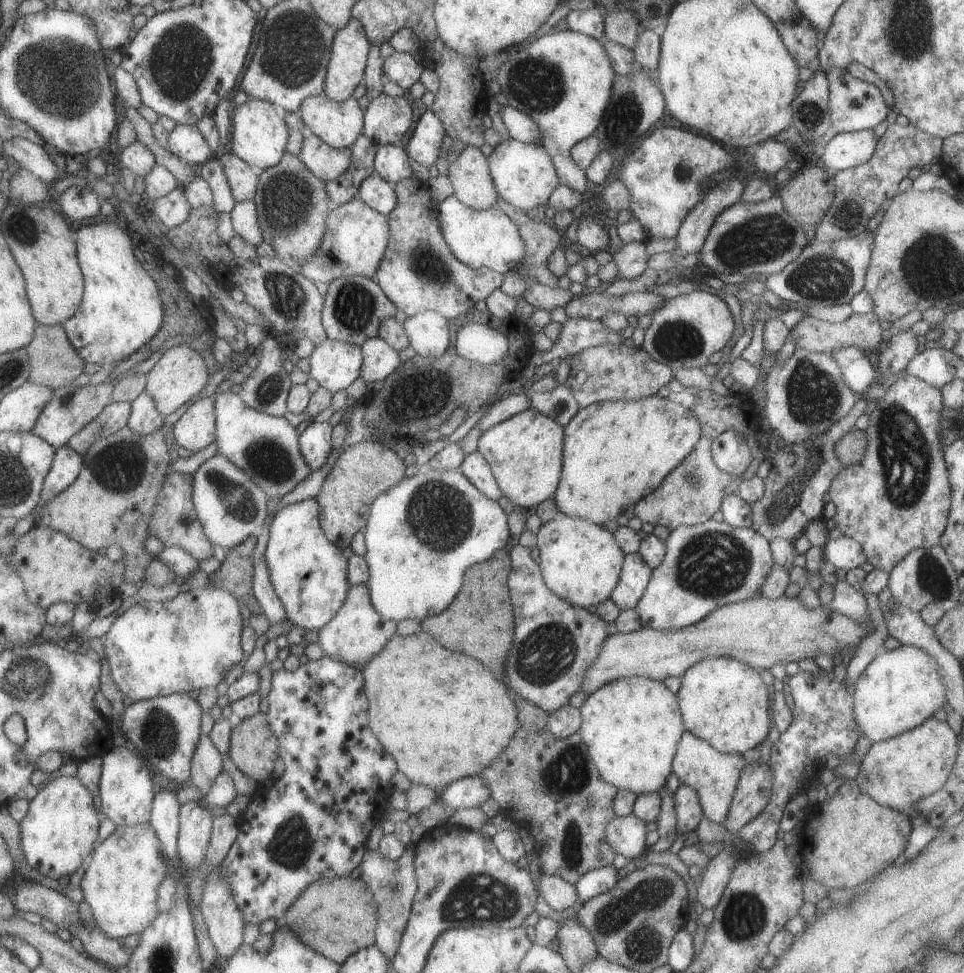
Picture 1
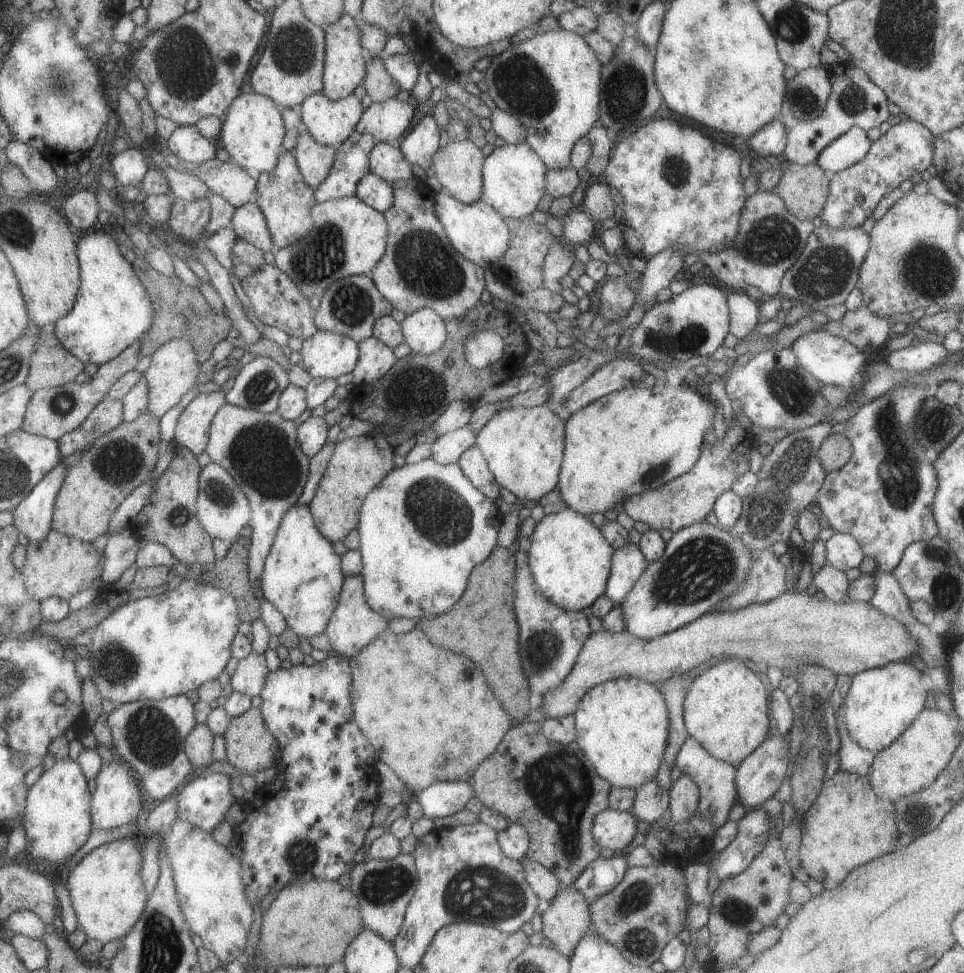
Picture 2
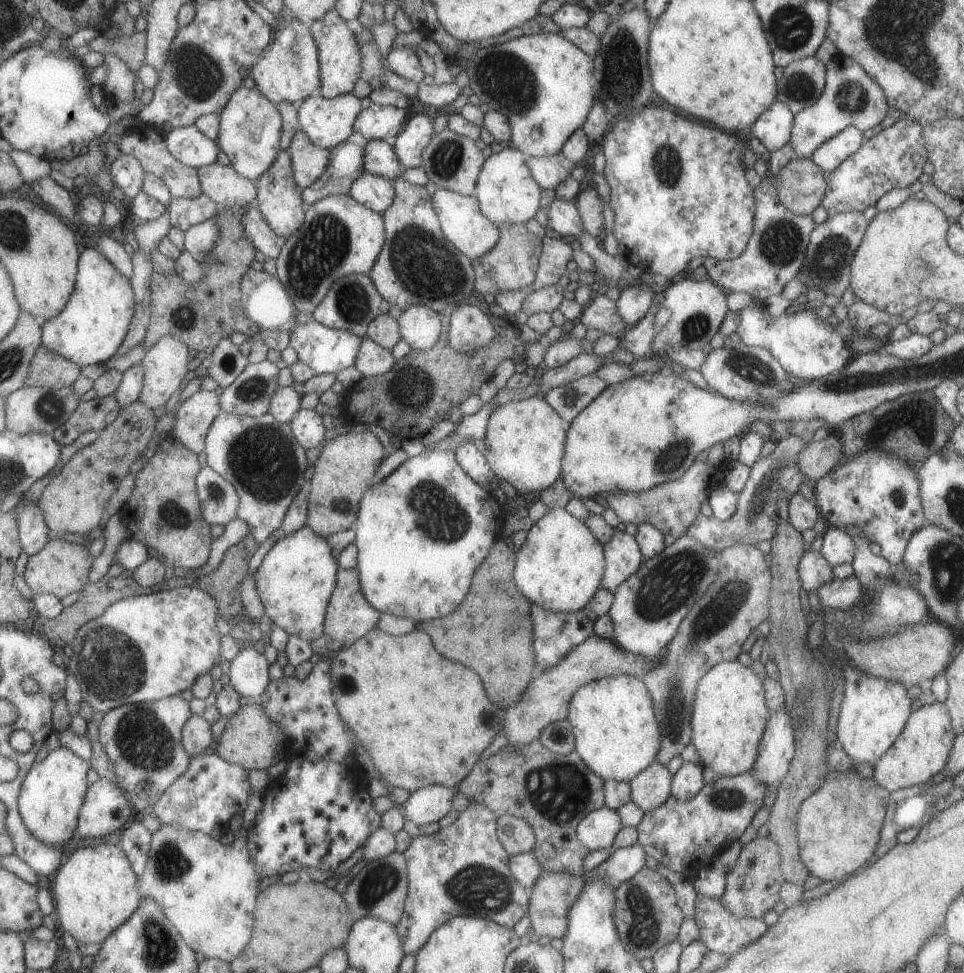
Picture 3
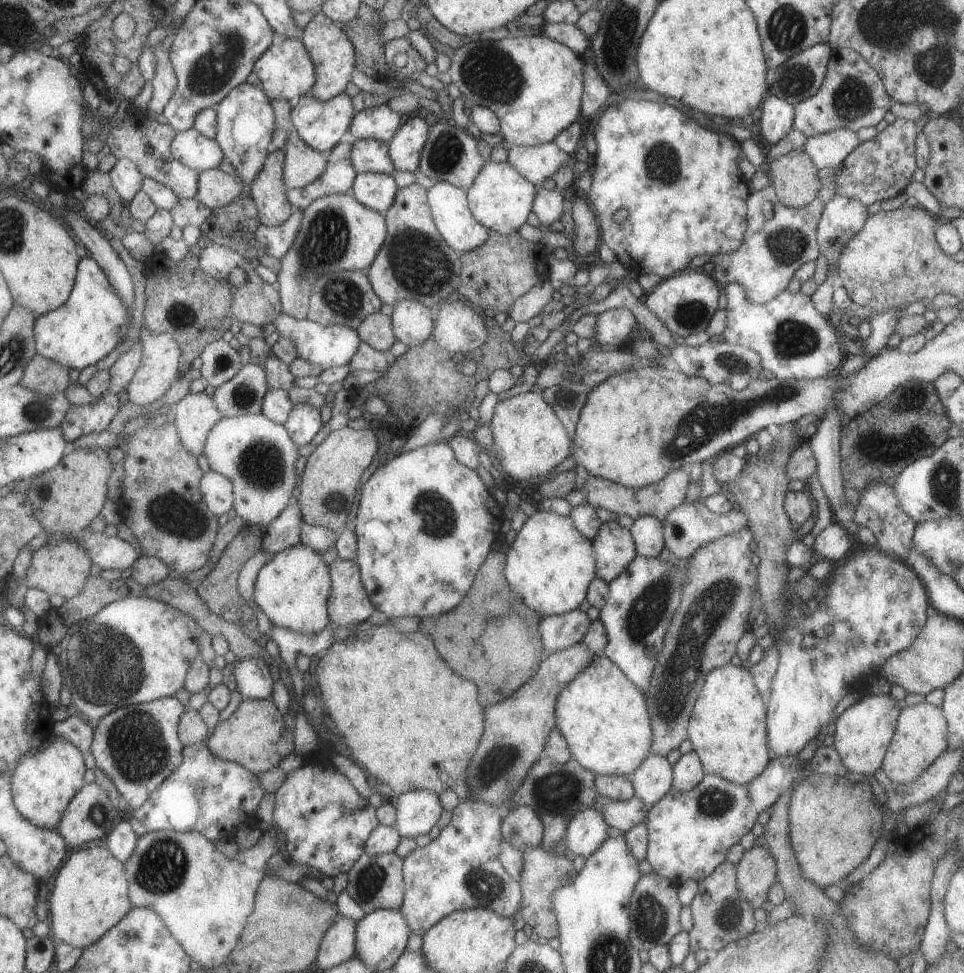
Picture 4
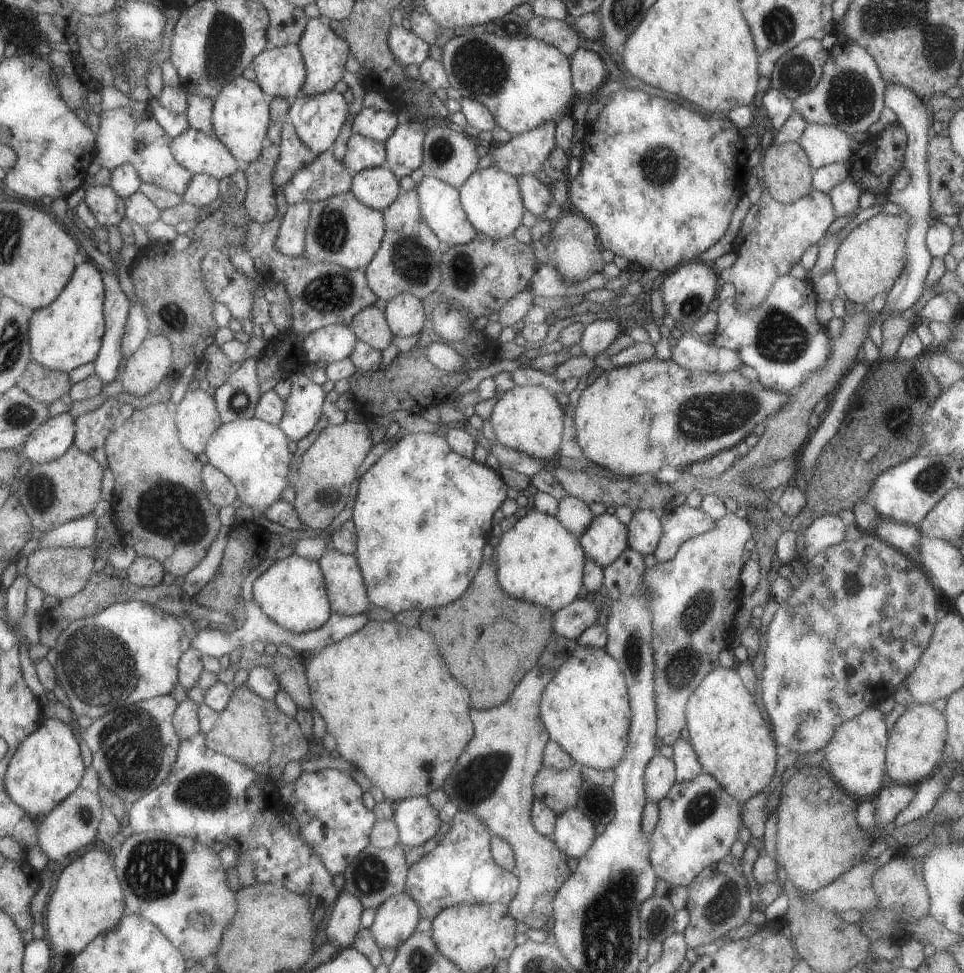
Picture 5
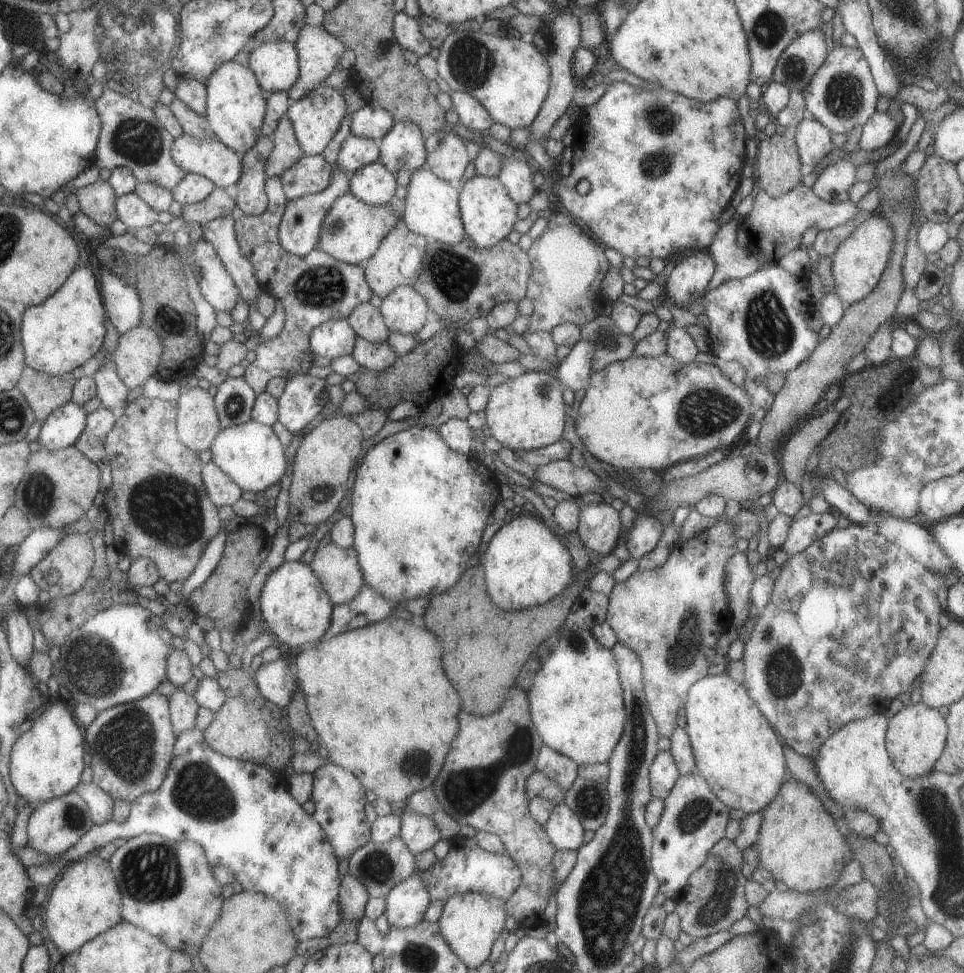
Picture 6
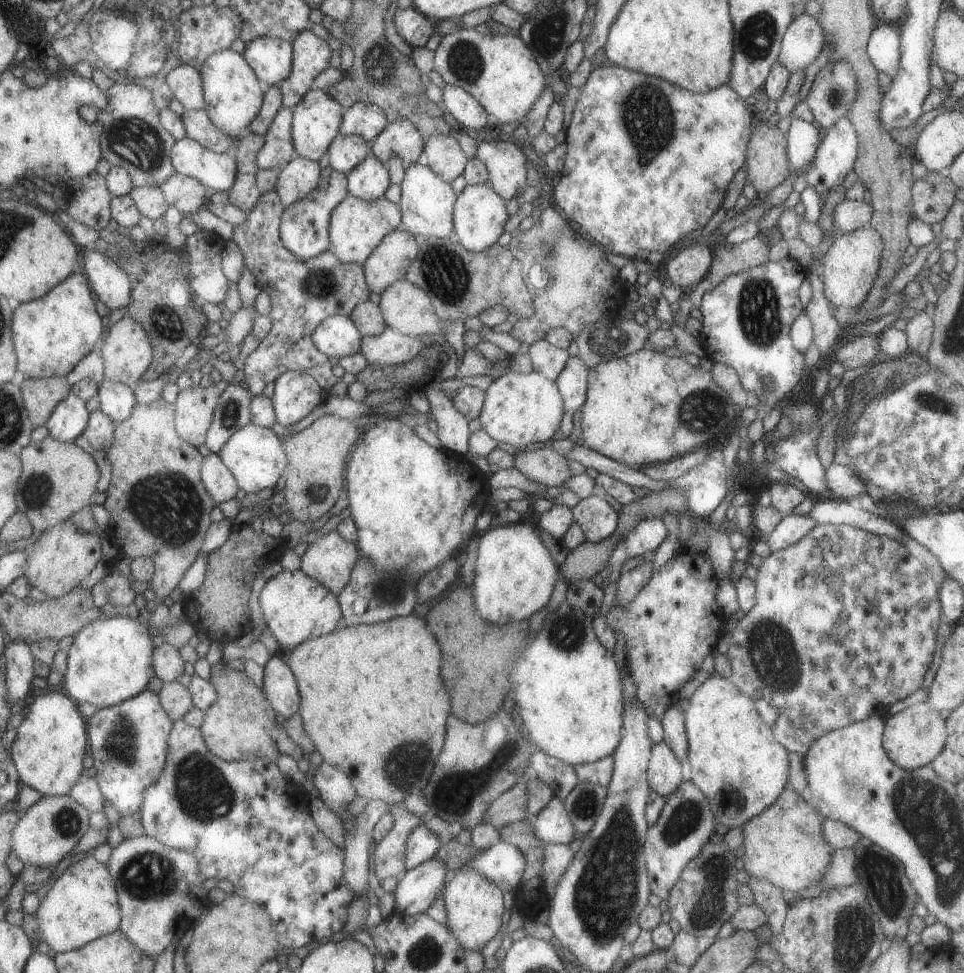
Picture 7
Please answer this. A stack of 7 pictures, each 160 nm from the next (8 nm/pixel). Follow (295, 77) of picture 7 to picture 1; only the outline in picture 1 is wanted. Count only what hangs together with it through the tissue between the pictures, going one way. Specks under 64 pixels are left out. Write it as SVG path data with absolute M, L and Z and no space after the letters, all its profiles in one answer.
M352 17L348 25L335 32L323 95L335 102L344 102L364 81L370 43L361 24Z

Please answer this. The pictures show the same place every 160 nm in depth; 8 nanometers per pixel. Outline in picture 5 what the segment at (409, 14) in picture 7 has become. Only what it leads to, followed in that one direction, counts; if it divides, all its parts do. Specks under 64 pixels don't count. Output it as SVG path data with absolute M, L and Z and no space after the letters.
M392 25L386 40L389 50L400 67L416 64L419 66L428 57L428 44L423 42L411 30L405 30L401 25Z

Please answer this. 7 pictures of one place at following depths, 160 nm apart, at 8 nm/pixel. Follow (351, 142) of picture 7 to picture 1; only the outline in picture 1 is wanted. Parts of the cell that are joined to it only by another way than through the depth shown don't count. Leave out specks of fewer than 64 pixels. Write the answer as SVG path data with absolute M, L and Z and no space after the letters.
M396 144L379 146L373 158L374 172L389 184L395 184L399 180L410 178L411 168L409 166L410 157L406 150Z

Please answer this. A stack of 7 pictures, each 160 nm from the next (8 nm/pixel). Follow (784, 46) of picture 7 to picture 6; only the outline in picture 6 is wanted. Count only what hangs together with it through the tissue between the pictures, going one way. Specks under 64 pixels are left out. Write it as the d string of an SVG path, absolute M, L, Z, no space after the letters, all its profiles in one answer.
M819 28L797 35L779 55L772 80L785 85L790 91L801 91L809 84L813 73L823 64L827 51L823 41L823 31Z

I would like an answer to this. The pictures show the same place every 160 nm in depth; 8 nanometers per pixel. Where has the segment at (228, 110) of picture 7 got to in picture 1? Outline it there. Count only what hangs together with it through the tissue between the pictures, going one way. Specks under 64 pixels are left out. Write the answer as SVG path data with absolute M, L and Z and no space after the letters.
M250 97L244 104L232 107L232 150L256 171L279 165L287 150L287 124L283 112L274 103Z

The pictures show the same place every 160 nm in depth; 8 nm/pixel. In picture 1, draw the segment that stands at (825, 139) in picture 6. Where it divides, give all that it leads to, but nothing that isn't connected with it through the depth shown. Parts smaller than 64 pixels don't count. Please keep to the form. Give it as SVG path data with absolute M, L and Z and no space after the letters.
M871 129L832 134L827 138L816 162L824 168L836 171L854 168L873 156L875 144Z

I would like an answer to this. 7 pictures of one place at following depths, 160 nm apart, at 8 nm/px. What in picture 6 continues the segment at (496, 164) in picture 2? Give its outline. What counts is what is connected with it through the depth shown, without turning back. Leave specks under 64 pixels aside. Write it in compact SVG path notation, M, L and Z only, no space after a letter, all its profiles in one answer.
M475 174L457 186L460 217L466 236L481 248L493 246L501 239L505 239L517 220L517 205L501 181L497 177Z

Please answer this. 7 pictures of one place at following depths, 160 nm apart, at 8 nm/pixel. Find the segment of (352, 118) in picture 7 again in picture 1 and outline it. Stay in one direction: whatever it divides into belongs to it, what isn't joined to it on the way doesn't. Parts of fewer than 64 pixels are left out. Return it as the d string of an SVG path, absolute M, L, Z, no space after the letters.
M379 94L364 110L361 135L377 146L399 145L403 134L411 128L413 112L410 104L411 99L407 95L391 98L387 94Z

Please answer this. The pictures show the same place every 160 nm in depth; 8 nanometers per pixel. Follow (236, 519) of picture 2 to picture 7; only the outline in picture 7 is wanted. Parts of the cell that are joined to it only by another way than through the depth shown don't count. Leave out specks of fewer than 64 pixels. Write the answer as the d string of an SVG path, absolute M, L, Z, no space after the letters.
M212 453L206 457L202 465L202 477L218 506L234 499L241 489L236 475L225 464L220 454Z

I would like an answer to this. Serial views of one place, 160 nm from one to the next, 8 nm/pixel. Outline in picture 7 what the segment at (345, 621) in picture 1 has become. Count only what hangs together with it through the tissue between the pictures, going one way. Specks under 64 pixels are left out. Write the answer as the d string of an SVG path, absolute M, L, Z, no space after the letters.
M334 529L308 545L300 558L300 569L338 597L338 594L345 590L351 569L358 558L358 548L353 543L345 542L345 539L341 538L341 535Z

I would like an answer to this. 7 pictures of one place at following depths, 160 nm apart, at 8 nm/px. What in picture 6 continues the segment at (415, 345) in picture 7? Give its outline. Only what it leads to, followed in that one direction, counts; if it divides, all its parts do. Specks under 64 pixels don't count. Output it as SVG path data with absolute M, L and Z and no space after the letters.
M356 337L351 356L361 367L370 371L380 371L391 364L397 358L386 342L370 343L364 338Z

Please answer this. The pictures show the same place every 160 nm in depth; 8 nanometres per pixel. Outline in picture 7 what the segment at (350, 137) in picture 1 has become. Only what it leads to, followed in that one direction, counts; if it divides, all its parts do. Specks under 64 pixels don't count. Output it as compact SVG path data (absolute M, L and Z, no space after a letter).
M325 89L309 90L293 109L292 135L299 157L318 161L340 132L344 109Z

